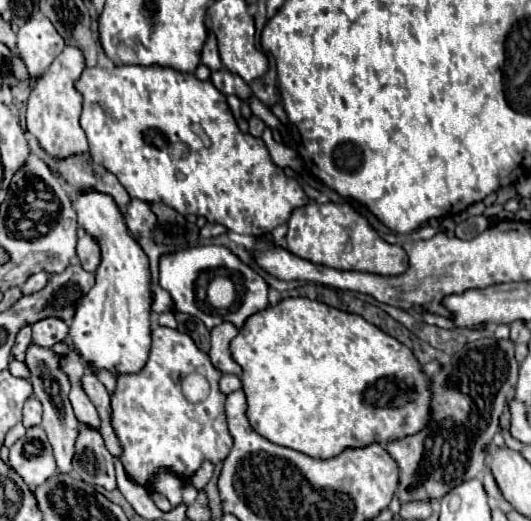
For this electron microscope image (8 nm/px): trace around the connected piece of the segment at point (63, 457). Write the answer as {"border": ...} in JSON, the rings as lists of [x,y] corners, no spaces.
{"border":[[[28,344],[26,348],[26,366],[30,370],[30,384],[34,386],[34,396],[42,402],[44,406],[44,420],[42,426],[48,434],[48,440],[54,448],[54,458],[58,464],[58,470],[62,474],[70,474],[72,472],[72,456],[74,456],[74,442],[78,436],[78,420],[72,412],[70,400],[68,400],[68,392],[70,392],[70,382],[68,376],[64,374],[58,354],[52,348],[40,348],[36,344]]]}

